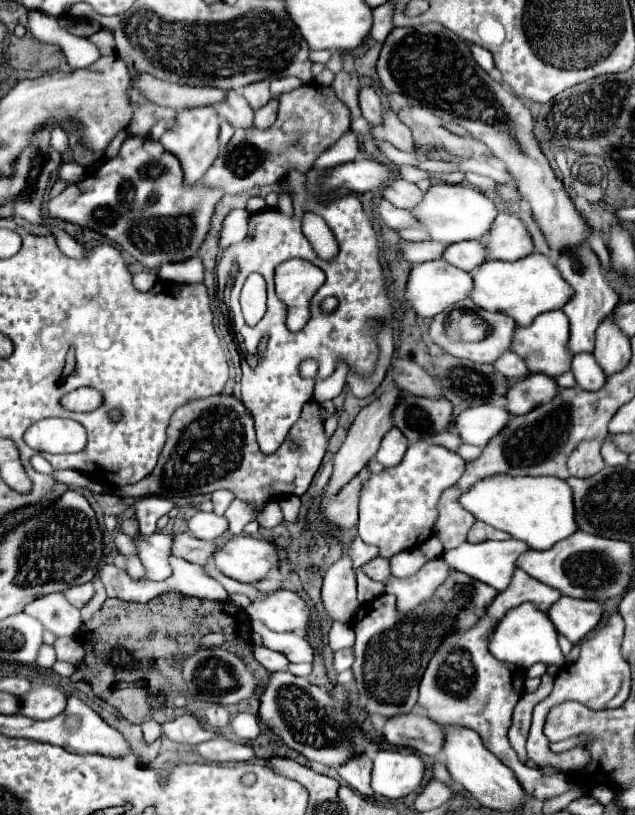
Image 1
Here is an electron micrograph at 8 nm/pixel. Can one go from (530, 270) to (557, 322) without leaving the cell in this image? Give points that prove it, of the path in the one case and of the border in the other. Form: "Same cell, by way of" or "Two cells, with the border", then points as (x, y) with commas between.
Two cells, with the border (518, 326), (531, 326), (531, 323), (534, 323), (534, 320), (539, 315), (542, 315), (543, 313), (549, 311), (563, 310)

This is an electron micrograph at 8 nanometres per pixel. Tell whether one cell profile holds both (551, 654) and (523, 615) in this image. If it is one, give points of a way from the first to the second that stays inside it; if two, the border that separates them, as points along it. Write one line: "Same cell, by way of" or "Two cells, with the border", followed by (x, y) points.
Same cell, by way of (540, 623)

